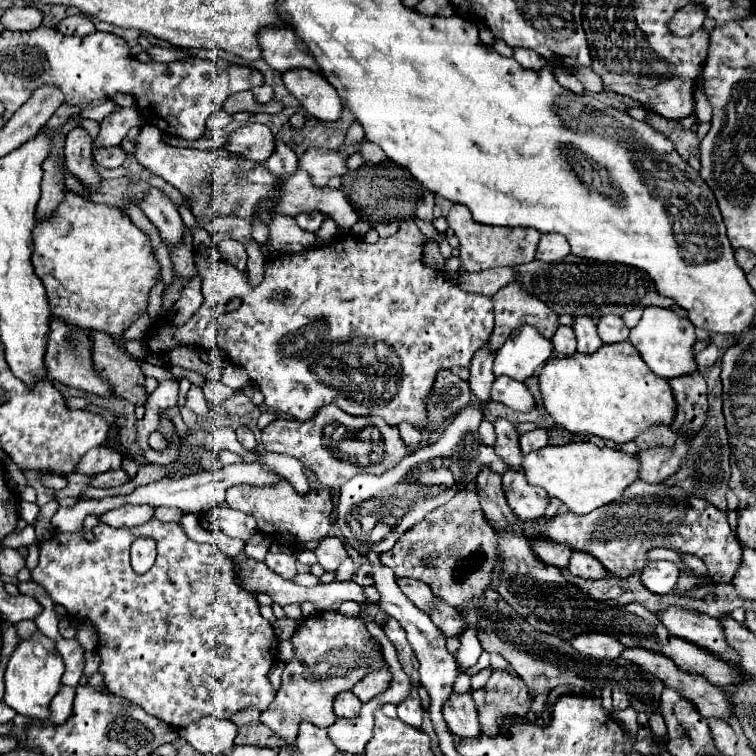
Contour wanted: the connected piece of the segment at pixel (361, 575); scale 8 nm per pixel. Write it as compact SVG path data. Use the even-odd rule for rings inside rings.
M363 563L363 565L359 565L359 569L355 571L355 575L353 575L353 581L357 583L357 585L371 585L373 583L373 577L371 577L371 567L369 567L369 563Z

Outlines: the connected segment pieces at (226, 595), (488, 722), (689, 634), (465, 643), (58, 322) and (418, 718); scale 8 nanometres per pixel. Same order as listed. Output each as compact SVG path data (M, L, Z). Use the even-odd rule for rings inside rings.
M151 519L151 521L147 521L141 527L121 527L121 529L99 523L95 527L95 541L87 541L83 529L75 531L75 533L59 533L59 531L55 531L51 539L39 543L39 563L31 571L31 575L33 575L33 581L37 581L39 585L45 587L45 591L49 593L53 603L61 605L69 615L77 615L77 619L85 619L85 621L93 623L93 627L95 627L95 631L99 635L99 647L97 647L99 655L101 655L99 673L103 675L105 687L111 693L123 697L125 701L143 707L149 715L155 715L157 719L165 721L167 725L173 725L175 729L183 729L191 721L199 721L205 715L213 715L213 717L221 717L221 719L231 719L237 711L247 709L247 707L265 711L271 705L271 701L275 699L277 691L273 689L273 685L269 681L269 671L271 671L271 667L275 663L275 651L277 651L277 643L279 641L277 641L277 635L275 635L271 623L261 615L259 603L257 603L255 595L247 593L235 581L235 565L233 565L231 557L223 555L213 545L203 545L203 543L195 543L195 541L187 539L183 529L179 529L179 523L163 523L163 521ZM141 535L143 537L153 537L157 541L157 561L143 575L135 573L131 563L129 563L129 547Z
M493 671L485 687L471 691L479 713L479 729L485 735L495 735L503 729L505 719L525 717L529 711L527 685L507 671Z
M675 605L657 611L657 617L675 637L691 641L703 649L709 649L711 653L723 657L725 661L739 663L739 655L725 643L723 629L715 617Z
M477 627L465 629L461 633L461 637L459 637L459 641L461 641L461 645L459 645L459 651L455 655L457 665L459 665L459 669L469 669L469 667L473 667L477 663L481 651L483 651L481 643L477 639Z
M53 319L47 331L47 347L45 347L45 369L47 369L47 377L49 379L57 379L65 385L89 391L89 393L97 393L97 395L111 395L111 387L99 379L95 375L93 369L93 361L91 361L91 341L85 329L75 327L65 323L63 319Z
M413 691L403 703L397 705L397 717L411 727L421 727L423 709L421 709L421 701L419 701L417 691Z

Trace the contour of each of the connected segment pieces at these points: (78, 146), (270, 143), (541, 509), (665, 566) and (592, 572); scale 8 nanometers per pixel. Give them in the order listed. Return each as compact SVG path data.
M83 127L71 129L65 139L65 163L67 163L67 169L75 173L89 187L89 191L95 191L101 177L93 167L93 157L89 159L91 141L93 139Z
M247 123L229 135L227 151L247 159L247 163L239 169L251 171L255 163L263 163L273 153L273 147L275 147L275 135L267 125Z
M507 471L503 475L503 491L511 511L521 521L537 519L547 511L547 493L543 493L543 489L539 487L529 485L521 471Z
M653 561L643 567L641 583L653 593L673 593L679 579L679 569L673 561Z
M573 551L571 561L569 561L569 571L573 575L587 577L587 579L601 579L607 575L603 565L599 565L599 561L595 561L595 557L591 557L589 553L579 553L579 551Z

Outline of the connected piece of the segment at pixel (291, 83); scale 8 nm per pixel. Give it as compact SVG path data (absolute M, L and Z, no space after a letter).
M289 69L281 73L285 87L301 105L321 121L337 121L341 117L341 101L333 85L321 73L307 73L307 69Z

